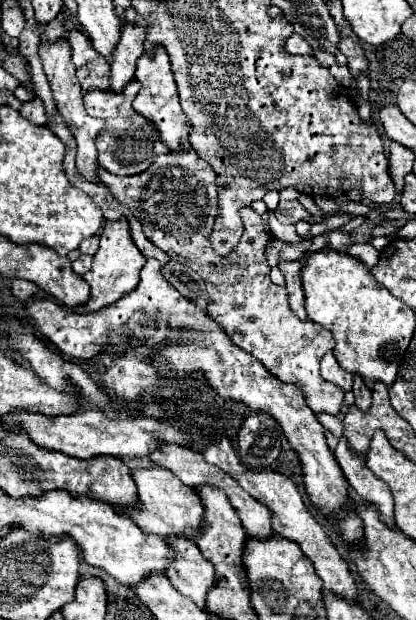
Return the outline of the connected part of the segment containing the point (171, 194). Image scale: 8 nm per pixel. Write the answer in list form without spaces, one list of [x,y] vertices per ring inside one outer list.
[[[193,150],[169,152],[161,154],[145,172],[135,176],[115,176],[105,168],[99,168],[97,174],[111,194],[131,208],[143,224],[145,236],[157,248],[201,274],[209,292],[209,316],[223,326],[233,344],[255,356],[279,380],[299,386],[315,414],[341,412],[343,390],[323,380],[319,374],[319,362],[327,350],[333,350],[335,338],[315,322],[301,322],[287,304],[287,290],[271,282],[265,246],[273,236],[265,230],[263,218],[250,206],[242,208],[240,216],[245,224],[245,234],[237,252],[215,256],[211,250],[209,232],[215,220],[217,186],[215,172],[203,158]]]

